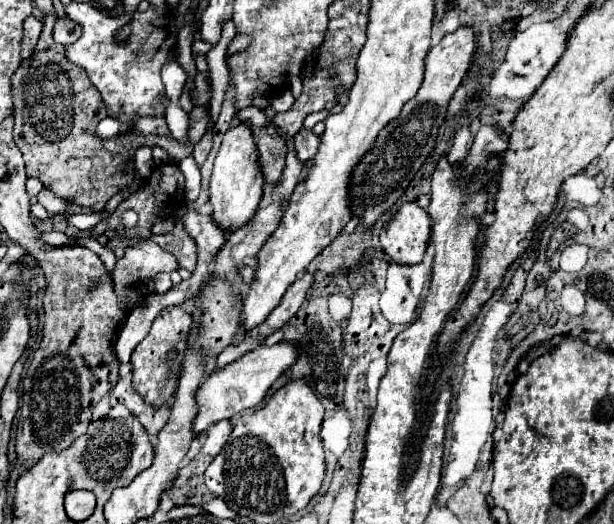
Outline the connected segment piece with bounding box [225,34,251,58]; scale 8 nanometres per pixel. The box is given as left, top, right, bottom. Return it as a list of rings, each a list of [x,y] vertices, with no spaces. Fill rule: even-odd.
[[[237,34],[237,36],[229,42],[227,52],[225,52],[225,58],[231,56],[231,54],[239,54],[239,52],[247,50],[247,46],[251,46],[251,36],[247,36],[247,34]]]

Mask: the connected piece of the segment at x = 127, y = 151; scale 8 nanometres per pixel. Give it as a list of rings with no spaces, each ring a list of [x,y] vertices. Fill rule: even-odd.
[[[57,10],[45,14],[43,32],[31,58],[25,58],[19,70],[13,74],[13,104],[15,104],[15,130],[13,138],[19,146],[27,176],[35,176],[45,188],[51,188],[61,198],[71,198],[79,206],[91,208],[93,212],[103,212],[111,196],[121,192],[133,182],[135,166],[127,162],[135,160],[135,152],[141,146],[163,148],[169,158],[179,162],[191,154],[195,142],[203,136],[209,124],[209,104],[199,106],[189,114],[189,144],[179,144],[173,136],[167,138],[143,138],[137,134],[137,142],[131,142],[131,132],[123,132],[109,140],[97,140],[95,128],[107,116],[103,98],[87,78],[81,66],[71,66],[65,58],[65,46],[53,40],[53,26],[57,20]]]

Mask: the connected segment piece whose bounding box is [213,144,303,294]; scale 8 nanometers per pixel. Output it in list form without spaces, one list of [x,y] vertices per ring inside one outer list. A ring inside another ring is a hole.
[[[293,144],[287,146],[287,148],[289,148],[289,150],[287,150],[285,170],[283,170],[281,180],[279,180],[277,184],[265,184],[265,186],[263,186],[263,198],[261,198],[261,202],[259,202],[259,208],[257,208],[255,216],[253,216],[245,226],[241,226],[239,230],[235,230],[235,232],[227,238],[225,246],[219,250],[219,254],[217,254],[215,262],[213,262],[213,274],[219,274],[219,278],[223,278],[223,274],[231,274],[231,282],[235,282],[235,294],[239,294],[239,284],[241,284],[241,276],[239,276],[237,266],[239,266],[243,260],[253,260],[255,254],[257,254],[257,250],[261,250],[263,242],[267,242],[267,238],[275,232],[275,228],[279,226],[279,222],[281,222],[281,218],[283,218],[283,214],[285,214],[289,196],[293,194],[293,188],[295,188],[295,184],[297,184],[299,178],[301,178],[303,164],[301,164],[301,160],[295,158],[295,148],[293,148]]]

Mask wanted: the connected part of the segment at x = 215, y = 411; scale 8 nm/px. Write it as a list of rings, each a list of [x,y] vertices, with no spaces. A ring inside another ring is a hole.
[[[279,342],[275,346],[259,346],[251,352],[247,352],[245,356],[237,358],[235,362],[227,364],[225,368],[215,370],[201,386],[199,386],[199,394],[195,394],[199,412],[195,416],[193,422],[193,430],[195,436],[199,436],[201,432],[205,432],[209,426],[221,422],[221,420],[229,420],[233,414],[239,414],[243,410],[255,408],[263,402],[269,386],[287,370],[295,364],[297,360],[297,352],[295,346],[291,346],[289,342]]]

